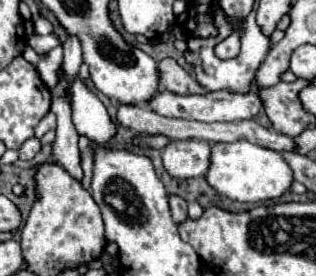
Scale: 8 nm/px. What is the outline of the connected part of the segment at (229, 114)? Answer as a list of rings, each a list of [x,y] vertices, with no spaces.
[[[254,88],[248,94],[232,94],[228,90],[218,90],[218,92],[202,94],[202,96],[196,96],[196,94],[178,96],[164,90],[164,92],[158,92],[150,100],[150,106],[154,112],[168,118],[186,118],[186,120],[198,120],[198,122],[238,122],[238,120],[254,118],[262,108],[262,100],[258,98]]]

